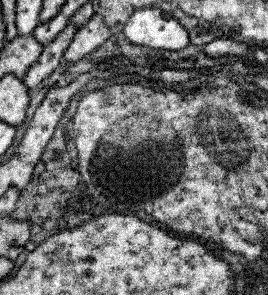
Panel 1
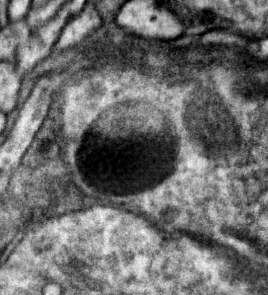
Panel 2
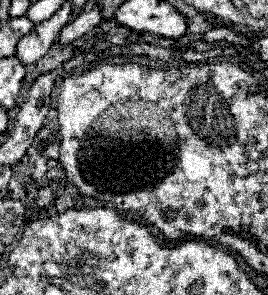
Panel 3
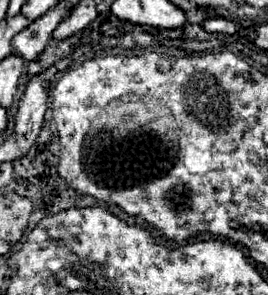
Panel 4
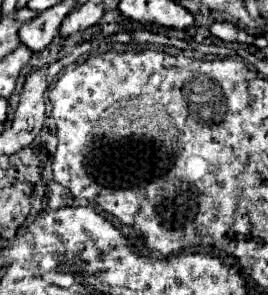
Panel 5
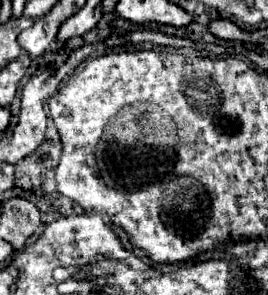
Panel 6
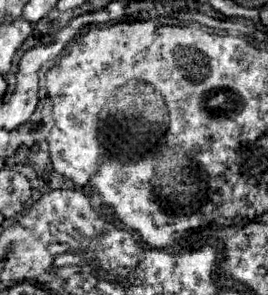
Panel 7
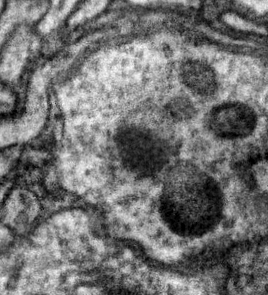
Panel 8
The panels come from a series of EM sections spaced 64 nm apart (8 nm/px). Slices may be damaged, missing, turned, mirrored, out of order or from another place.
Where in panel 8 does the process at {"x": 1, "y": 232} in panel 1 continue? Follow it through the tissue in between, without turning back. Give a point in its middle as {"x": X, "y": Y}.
{"x": 21, "y": 208}

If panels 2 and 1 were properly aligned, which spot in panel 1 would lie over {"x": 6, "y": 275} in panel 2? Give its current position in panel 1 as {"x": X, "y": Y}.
{"x": 19, "y": 286}

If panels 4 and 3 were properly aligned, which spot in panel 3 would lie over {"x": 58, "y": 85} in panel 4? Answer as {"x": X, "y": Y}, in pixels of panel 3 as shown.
{"x": 60, "y": 85}

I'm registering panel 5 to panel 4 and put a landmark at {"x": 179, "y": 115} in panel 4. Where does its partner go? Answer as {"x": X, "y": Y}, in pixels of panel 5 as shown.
{"x": 180, "y": 121}

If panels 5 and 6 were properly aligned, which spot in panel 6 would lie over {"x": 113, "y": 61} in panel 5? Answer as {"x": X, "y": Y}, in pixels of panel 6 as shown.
{"x": 112, "y": 68}

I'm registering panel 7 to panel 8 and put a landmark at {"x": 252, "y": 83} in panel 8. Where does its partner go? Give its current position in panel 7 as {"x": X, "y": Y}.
{"x": 242, "y": 66}

